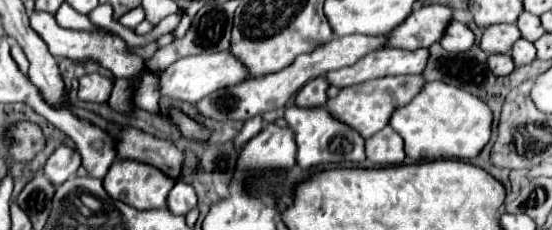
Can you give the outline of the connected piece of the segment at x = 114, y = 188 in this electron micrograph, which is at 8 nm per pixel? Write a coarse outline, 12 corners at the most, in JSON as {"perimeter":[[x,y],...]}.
{"perimeter":[[115,160],[107,194],[133,208],[165,208],[175,184],[159,168]]}

